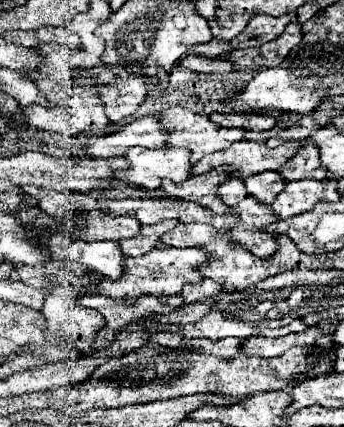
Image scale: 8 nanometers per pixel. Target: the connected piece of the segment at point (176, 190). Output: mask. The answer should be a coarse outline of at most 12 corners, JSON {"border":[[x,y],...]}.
{"border":[[214,169],[183,183],[165,181],[159,189],[225,213],[217,189],[228,179]]}

